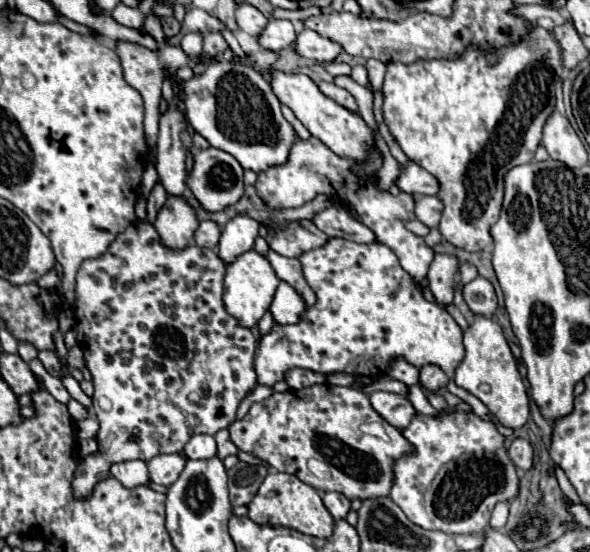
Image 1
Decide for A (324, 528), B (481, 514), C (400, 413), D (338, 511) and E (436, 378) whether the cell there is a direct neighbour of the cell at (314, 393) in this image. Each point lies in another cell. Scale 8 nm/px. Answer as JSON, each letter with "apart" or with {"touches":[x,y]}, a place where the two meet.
{"A":{"touches":[299,479]},"B":{"touches":[399,460]},"C":{"touches":[373,407]},"D":{"touches":[339,493]},"E":"apart"}

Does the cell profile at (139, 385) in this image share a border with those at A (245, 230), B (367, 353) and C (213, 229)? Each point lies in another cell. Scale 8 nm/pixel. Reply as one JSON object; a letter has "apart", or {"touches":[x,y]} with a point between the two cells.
{"A":{"touches":[220,257]},"B":{"touches":[254,361]},"C":{"touches":[203,247]}}

